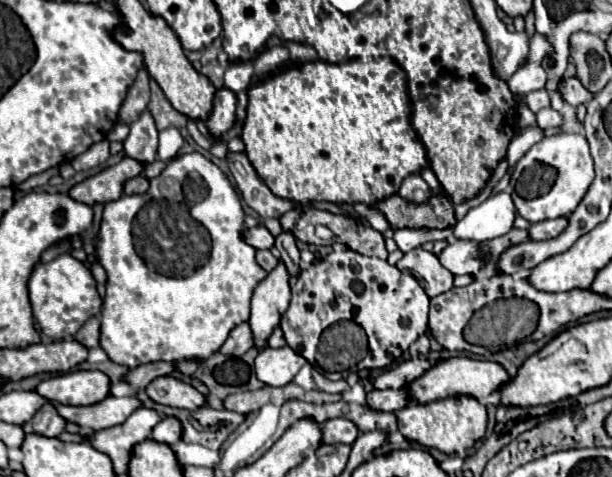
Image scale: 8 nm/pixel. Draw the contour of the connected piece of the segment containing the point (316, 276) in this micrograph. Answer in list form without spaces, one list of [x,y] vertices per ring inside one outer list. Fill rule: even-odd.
[[[353,250],[331,252],[319,262],[311,264],[301,272],[297,282],[291,286],[291,304],[281,318],[281,330],[287,344],[307,358],[311,365],[330,380],[342,378],[341,372],[325,372],[318,368],[315,352],[319,344],[319,332],[337,320],[351,318],[365,328],[368,338],[368,353],[356,366],[362,369],[383,369],[395,364],[403,352],[427,330],[429,296],[413,280],[395,266],[375,256],[363,256]]]

